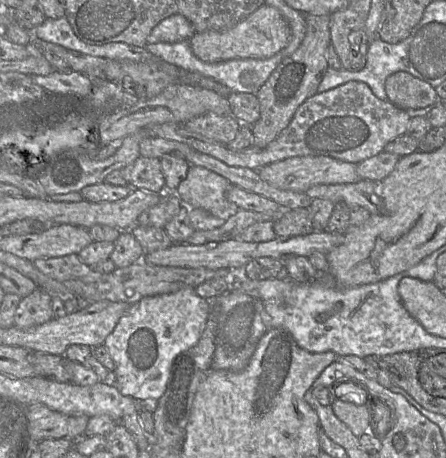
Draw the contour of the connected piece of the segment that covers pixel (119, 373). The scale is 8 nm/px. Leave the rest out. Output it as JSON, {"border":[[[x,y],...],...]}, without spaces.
{"border":[[[186,287],[174,293],[142,298],[130,305],[106,337],[103,345],[115,363],[110,381],[121,394],[141,400],[158,400],[164,394],[174,359],[198,343],[210,315],[211,301],[200,297],[195,289]]]}

